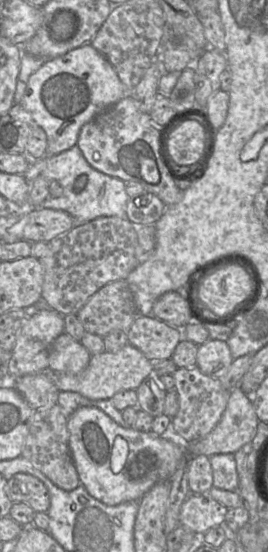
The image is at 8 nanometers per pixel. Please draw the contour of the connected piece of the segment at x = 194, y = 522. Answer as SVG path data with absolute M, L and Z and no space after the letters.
M193 493L182 504L179 522L193 533L205 533L208 529L224 523L227 511L227 507L207 493Z

